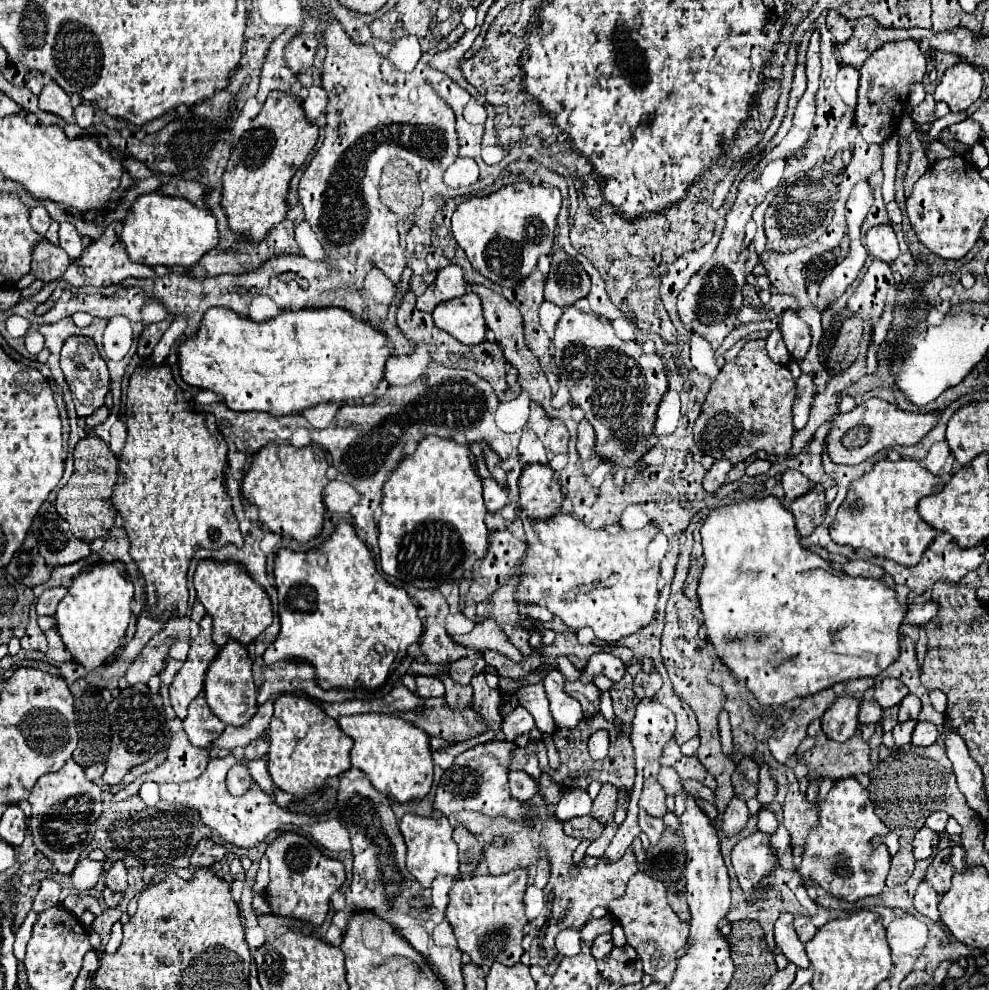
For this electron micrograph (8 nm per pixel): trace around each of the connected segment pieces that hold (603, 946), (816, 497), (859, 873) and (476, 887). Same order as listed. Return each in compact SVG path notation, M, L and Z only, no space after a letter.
M607 932L607 934L599 934L599 936L593 940L593 944L591 944L591 954L593 954L595 960L603 960L603 958L607 958L607 954L611 952L611 948L613 948L611 934L609 934L609 932Z
M815 486L801 498L795 498L791 504L791 514L795 516L795 524L801 536L813 534L813 530L823 522L827 506L825 506L825 488Z
M839 778L825 798L817 798L817 806L819 822L805 840L801 864L795 868L799 876L847 902L877 896L885 888L891 856L887 846L873 848L871 838L885 836L889 828L875 814L867 790L855 778Z
M517 868L499 876L473 874L471 878L455 880L455 884L449 890L449 906L447 906L445 918L453 928L453 934L457 938L457 948L469 954L471 962L475 962L477 966L487 964L487 960L481 954L481 946L487 940L491 940L489 936L493 932L495 932L495 962L501 962L507 966L519 962L523 954L523 948L521 948L523 928L527 924L525 904L523 904L527 886L529 882L527 882L525 868Z

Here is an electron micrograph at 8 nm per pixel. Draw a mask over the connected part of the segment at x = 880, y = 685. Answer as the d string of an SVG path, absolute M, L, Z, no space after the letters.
M885 678L883 682L877 682L873 686L873 698L881 704L881 708L897 706L901 702L901 698L907 694L909 694L907 686L903 686L903 682L899 682L899 680L891 680L891 678Z

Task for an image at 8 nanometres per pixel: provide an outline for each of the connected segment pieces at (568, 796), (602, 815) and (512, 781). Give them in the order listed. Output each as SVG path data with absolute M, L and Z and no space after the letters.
M581 788L565 790L561 800L555 806L555 818L561 822L575 816L587 816L589 812L591 812L591 798L587 790L581 790Z
M603 784L595 802L593 802L593 812L591 814L601 824L611 824L615 808L617 808L617 788L611 786L611 784Z
M523 770L509 774L509 790L511 796L515 796L517 800L529 800L539 792L537 782L531 780Z

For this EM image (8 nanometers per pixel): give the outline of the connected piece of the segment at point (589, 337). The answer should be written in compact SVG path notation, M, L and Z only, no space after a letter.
M575 306L563 310L563 316L557 322L553 346L559 380L567 386L571 402L585 412L585 420L595 428L595 450L599 450L599 456L603 460L613 462L613 474L625 472L625 476L629 478L637 476L645 468L643 456L649 450L647 442L653 438L655 414L663 394L667 392L667 374L661 358L655 354L645 354L639 342L621 340L607 320L585 314Z

